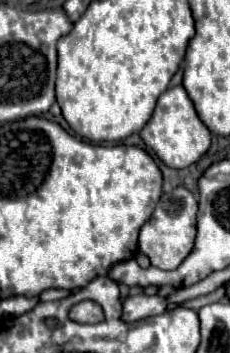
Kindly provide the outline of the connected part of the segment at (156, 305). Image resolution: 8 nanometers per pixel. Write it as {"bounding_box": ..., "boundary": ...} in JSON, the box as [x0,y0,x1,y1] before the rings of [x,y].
{"bounding_box":[124,295,166,321],"boundary":[[[132,295],[124,301],[124,321],[138,321],[166,311],[166,299],[160,295]]]}

